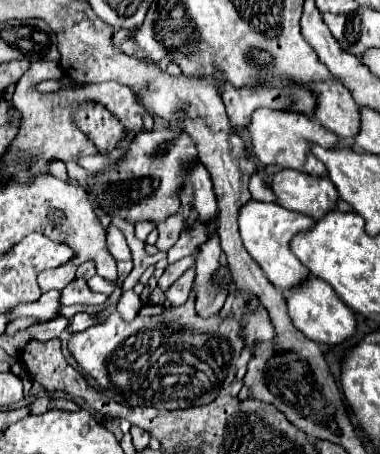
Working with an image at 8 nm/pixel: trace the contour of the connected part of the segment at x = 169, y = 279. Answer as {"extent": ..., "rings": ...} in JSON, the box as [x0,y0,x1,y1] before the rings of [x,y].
{"extent":[159,255,195,291],"rings":[[[189,255],[189,257],[185,257],[185,259],[181,259],[181,261],[177,261],[177,263],[173,263],[173,265],[169,265],[167,267],[167,271],[161,275],[161,279],[159,279],[159,287],[163,289],[163,291],[167,291],[189,267],[193,267],[195,265],[195,257],[193,255]]]}

